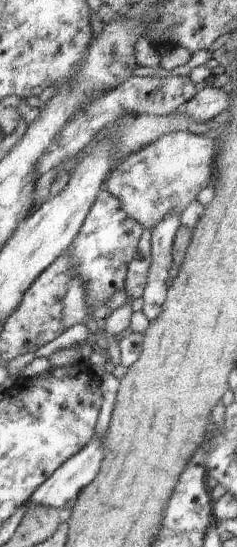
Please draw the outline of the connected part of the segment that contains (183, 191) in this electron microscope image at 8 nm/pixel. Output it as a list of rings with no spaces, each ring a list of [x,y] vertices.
[[[187,131],[161,135],[137,152],[119,160],[107,174],[103,188],[121,205],[121,210],[142,229],[150,230],[172,211],[180,212],[195,201],[201,188],[212,185],[216,140]]]

